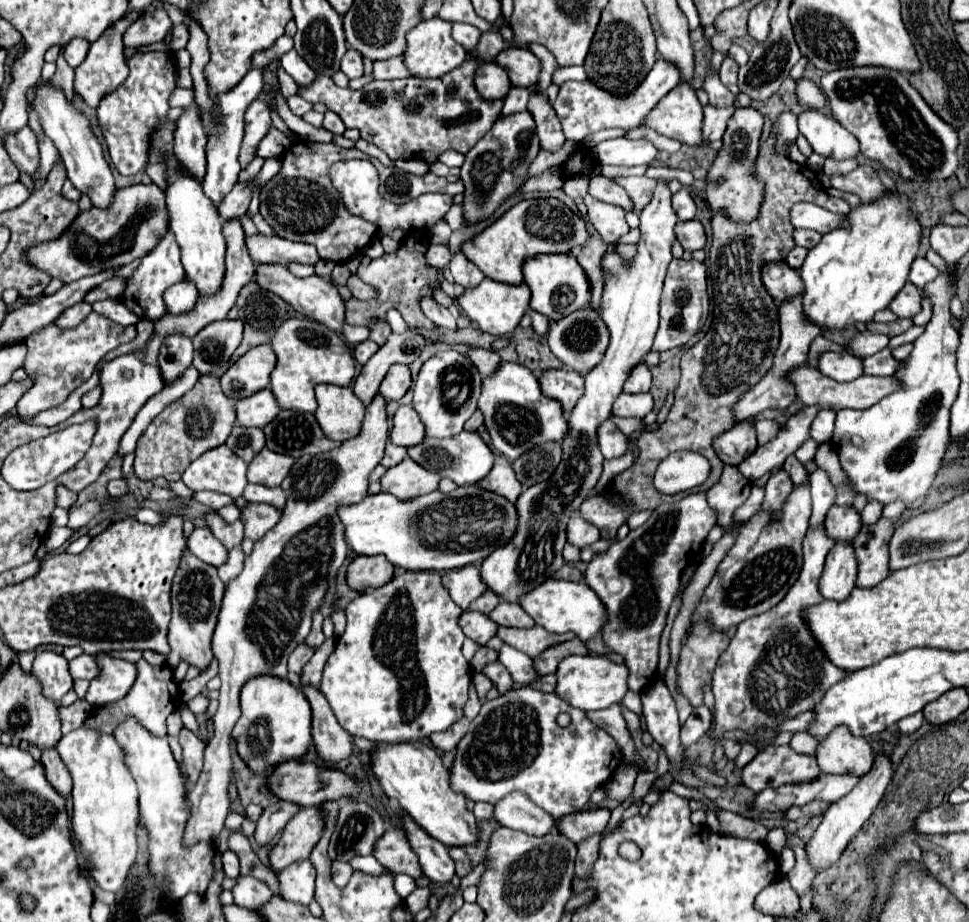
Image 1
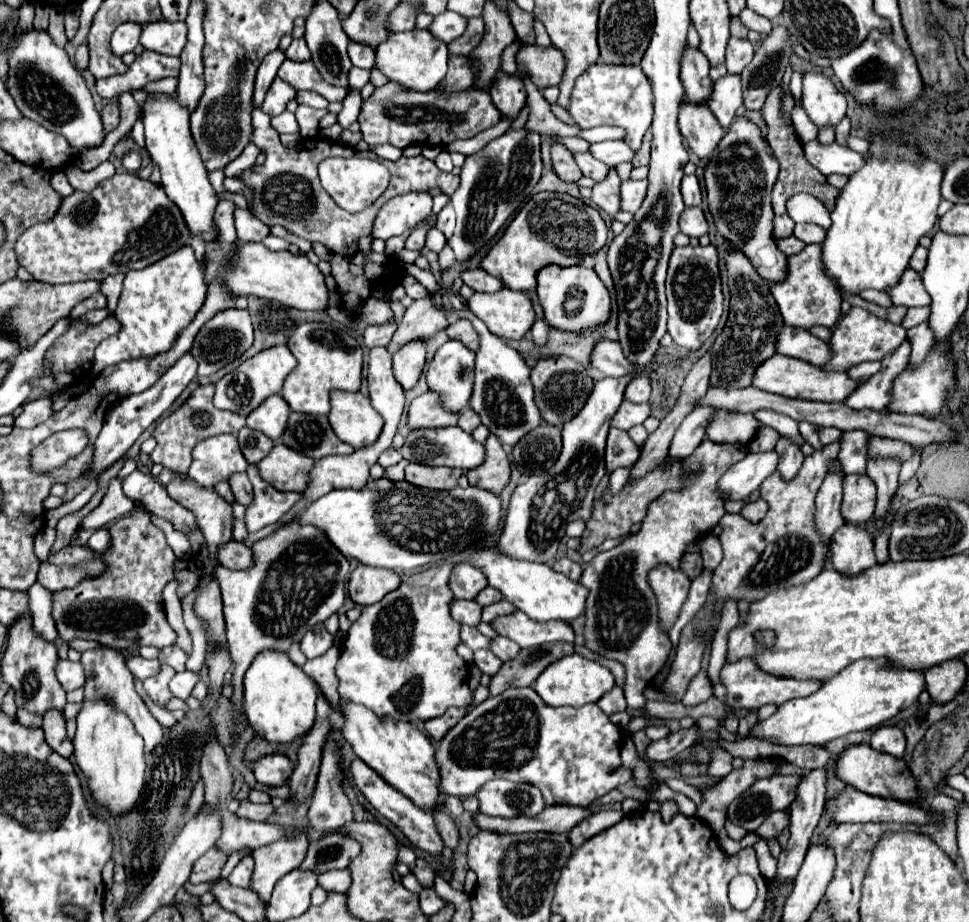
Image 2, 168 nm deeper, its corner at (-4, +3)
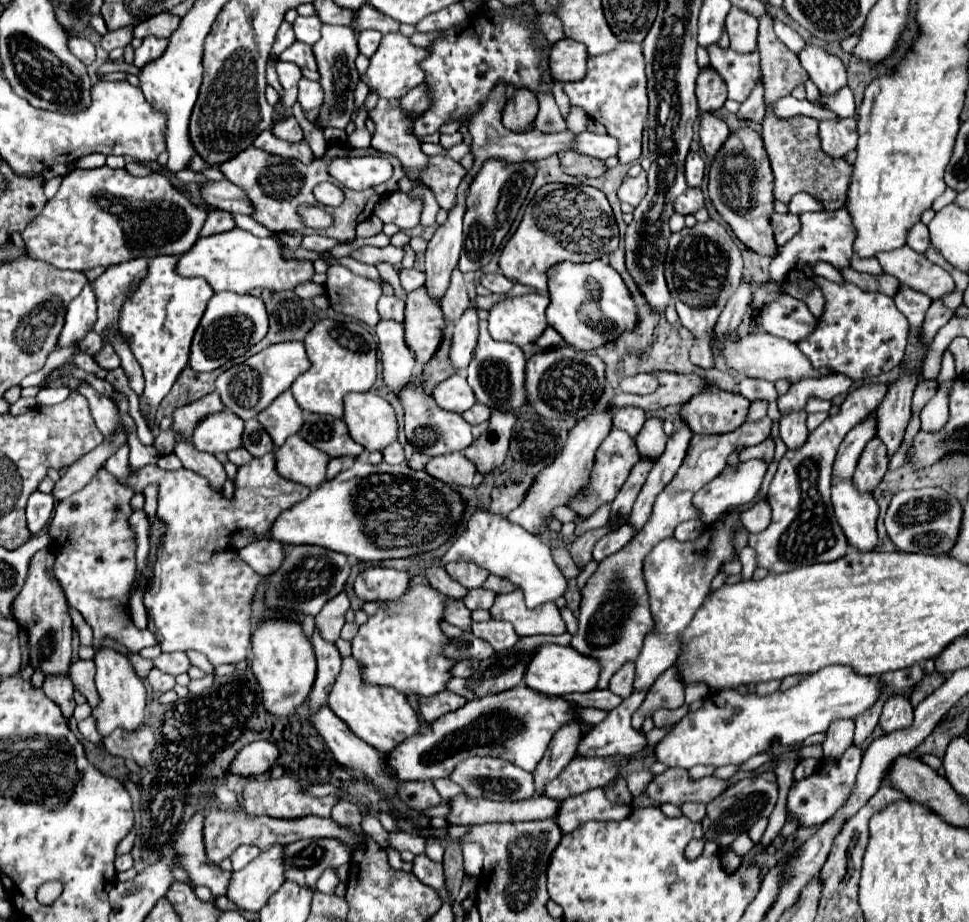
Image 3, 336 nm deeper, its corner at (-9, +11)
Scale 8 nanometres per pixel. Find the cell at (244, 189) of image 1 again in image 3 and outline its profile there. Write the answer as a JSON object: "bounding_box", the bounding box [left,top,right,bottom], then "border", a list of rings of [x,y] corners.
{"bounding_box":[201,209,235,237],"border":[[[213,209],[213,211],[209,211],[209,215],[207,215],[207,221],[205,221],[203,231],[201,231],[201,237],[209,237],[209,235],[217,235],[217,233],[225,233],[225,231],[231,231],[231,229],[235,229],[233,215],[229,215],[227,211]]]}

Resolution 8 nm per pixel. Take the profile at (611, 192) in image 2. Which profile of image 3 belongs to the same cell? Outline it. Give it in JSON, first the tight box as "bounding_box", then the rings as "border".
{"bounding_box":[565,43,647,163],"border":[[[619,43],[611,53],[589,57],[587,73],[581,81],[565,83],[565,93],[571,99],[571,105],[579,105],[585,113],[605,125],[607,133],[619,139],[619,163],[635,163],[641,155],[641,137],[647,121],[647,77],[641,45],[637,43]]]}

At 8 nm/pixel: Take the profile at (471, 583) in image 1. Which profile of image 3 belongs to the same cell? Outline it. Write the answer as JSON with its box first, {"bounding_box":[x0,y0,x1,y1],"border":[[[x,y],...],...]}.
{"bounding_box":[445,561,489,589],"border":[[[467,561],[449,563],[449,565],[445,565],[445,571],[447,571],[455,581],[459,581],[461,585],[465,585],[467,589],[477,589],[477,587],[481,587],[483,581],[489,577],[489,571],[487,571],[487,569],[481,569],[479,565],[473,565],[473,563],[467,563]]]}

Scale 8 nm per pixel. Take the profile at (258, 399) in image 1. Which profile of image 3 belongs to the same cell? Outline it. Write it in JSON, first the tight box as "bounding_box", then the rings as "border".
{"bounding_box":[257,391,303,447],"border":[[[285,391],[257,419],[261,421],[265,431],[273,437],[275,447],[281,447],[289,435],[299,433],[303,425],[303,409],[297,405],[291,391]]]}

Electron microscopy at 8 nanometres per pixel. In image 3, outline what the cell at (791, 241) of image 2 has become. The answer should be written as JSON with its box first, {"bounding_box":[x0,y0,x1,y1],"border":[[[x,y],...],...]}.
{"bounding_box":[771,213,801,247],"border":[[[773,213],[771,227],[773,227],[773,233],[775,233],[777,245],[781,247],[781,245],[785,245],[787,241],[791,241],[797,235],[797,231],[801,229],[801,223],[799,223],[797,215],[791,215],[791,213]]]}

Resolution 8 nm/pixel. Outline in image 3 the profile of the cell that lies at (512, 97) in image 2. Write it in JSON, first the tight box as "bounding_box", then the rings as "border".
{"bounding_box":[503,89,537,131],"border":[[[515,89],[503,107],[503,125],[511,131],[525,131],[537,117],[537,97],[527,89]]]}

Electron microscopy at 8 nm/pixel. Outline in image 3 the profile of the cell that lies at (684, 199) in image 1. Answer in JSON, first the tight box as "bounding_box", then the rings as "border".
{"bounding_box":[685,153,705,187],"border":[[[689,153],[687,163],[685,163],[687,185],[689,187],[701,187],[701,183],[703,183],[703,171],[705,171],[705,163],[699,157],[699,153]]]}

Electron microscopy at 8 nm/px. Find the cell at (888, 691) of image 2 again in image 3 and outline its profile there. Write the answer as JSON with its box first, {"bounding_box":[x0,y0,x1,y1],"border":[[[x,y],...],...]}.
{"bounding_box":[655,665,881,769],"border":[[[845,665],[825,667],[795,687],[759,697],[757,693],[739,695],[737,691],[711,693],[699,711],[689,711],[675,729],[657,743],[655,757],[667,767],[691,769],[693,765],[741,765],[749,757],[767,751],[773,741],[793,745],[813,733],[827,731],[831,721],[855,719],[873,707],[881,693],[877,677],[865,677]]]}

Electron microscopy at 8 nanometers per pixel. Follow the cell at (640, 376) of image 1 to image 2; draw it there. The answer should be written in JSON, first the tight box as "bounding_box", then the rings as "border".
{"bounding_box":[624,377,650,403],"border":[[[634,377],[624,391],[624,399],[632,403],[646,403],[648,397],[650,397],[650,379],[646,377]]]}

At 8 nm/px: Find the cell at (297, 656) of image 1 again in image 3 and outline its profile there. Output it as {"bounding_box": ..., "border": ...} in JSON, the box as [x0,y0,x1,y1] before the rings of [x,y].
{"bounding_box":[315,593,349,641],"border":[[[343,593],[327,601],[327,605],[317,613],[315,617],[315,627],[321,633],[321,639],[325,641],[337,641],[341,627],[345,623],[345,611],[349,609],[349,599]]]}

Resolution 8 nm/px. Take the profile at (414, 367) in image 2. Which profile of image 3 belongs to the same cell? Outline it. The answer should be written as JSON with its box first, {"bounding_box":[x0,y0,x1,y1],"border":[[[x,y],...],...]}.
{"bounding_box":[405,287,445,363],"border":[[[425,287],[407,295],[405,307],[405,343],[409,343],[415,361],[429,363],[435,355],[443,329],[445,319],[441,307],[425,293]]]}

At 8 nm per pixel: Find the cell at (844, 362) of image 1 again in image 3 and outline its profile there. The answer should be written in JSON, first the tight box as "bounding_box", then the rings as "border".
{"bounding_box":[759,295,817,343],"border":[[[779,295],[777,301],[761,309],[759,327],[775,337],[799,343],[803,337],[809,337],[817,329],[817,319],[807,309],[807,305],[791,295]]]}

